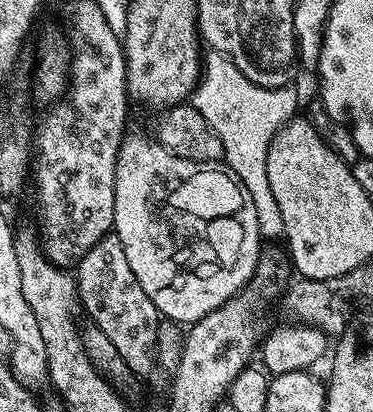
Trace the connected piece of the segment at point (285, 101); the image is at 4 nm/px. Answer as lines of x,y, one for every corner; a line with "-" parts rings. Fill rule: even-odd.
211,50
203,58
203,75
190,96
194,109
200,111
220,139
227,168
251,196
259,236
263,240
279,238
283,231
283,219
268,182
267,149
275,131
297,112
298,93
294,88
292,85
265,88
252,83
222,53

